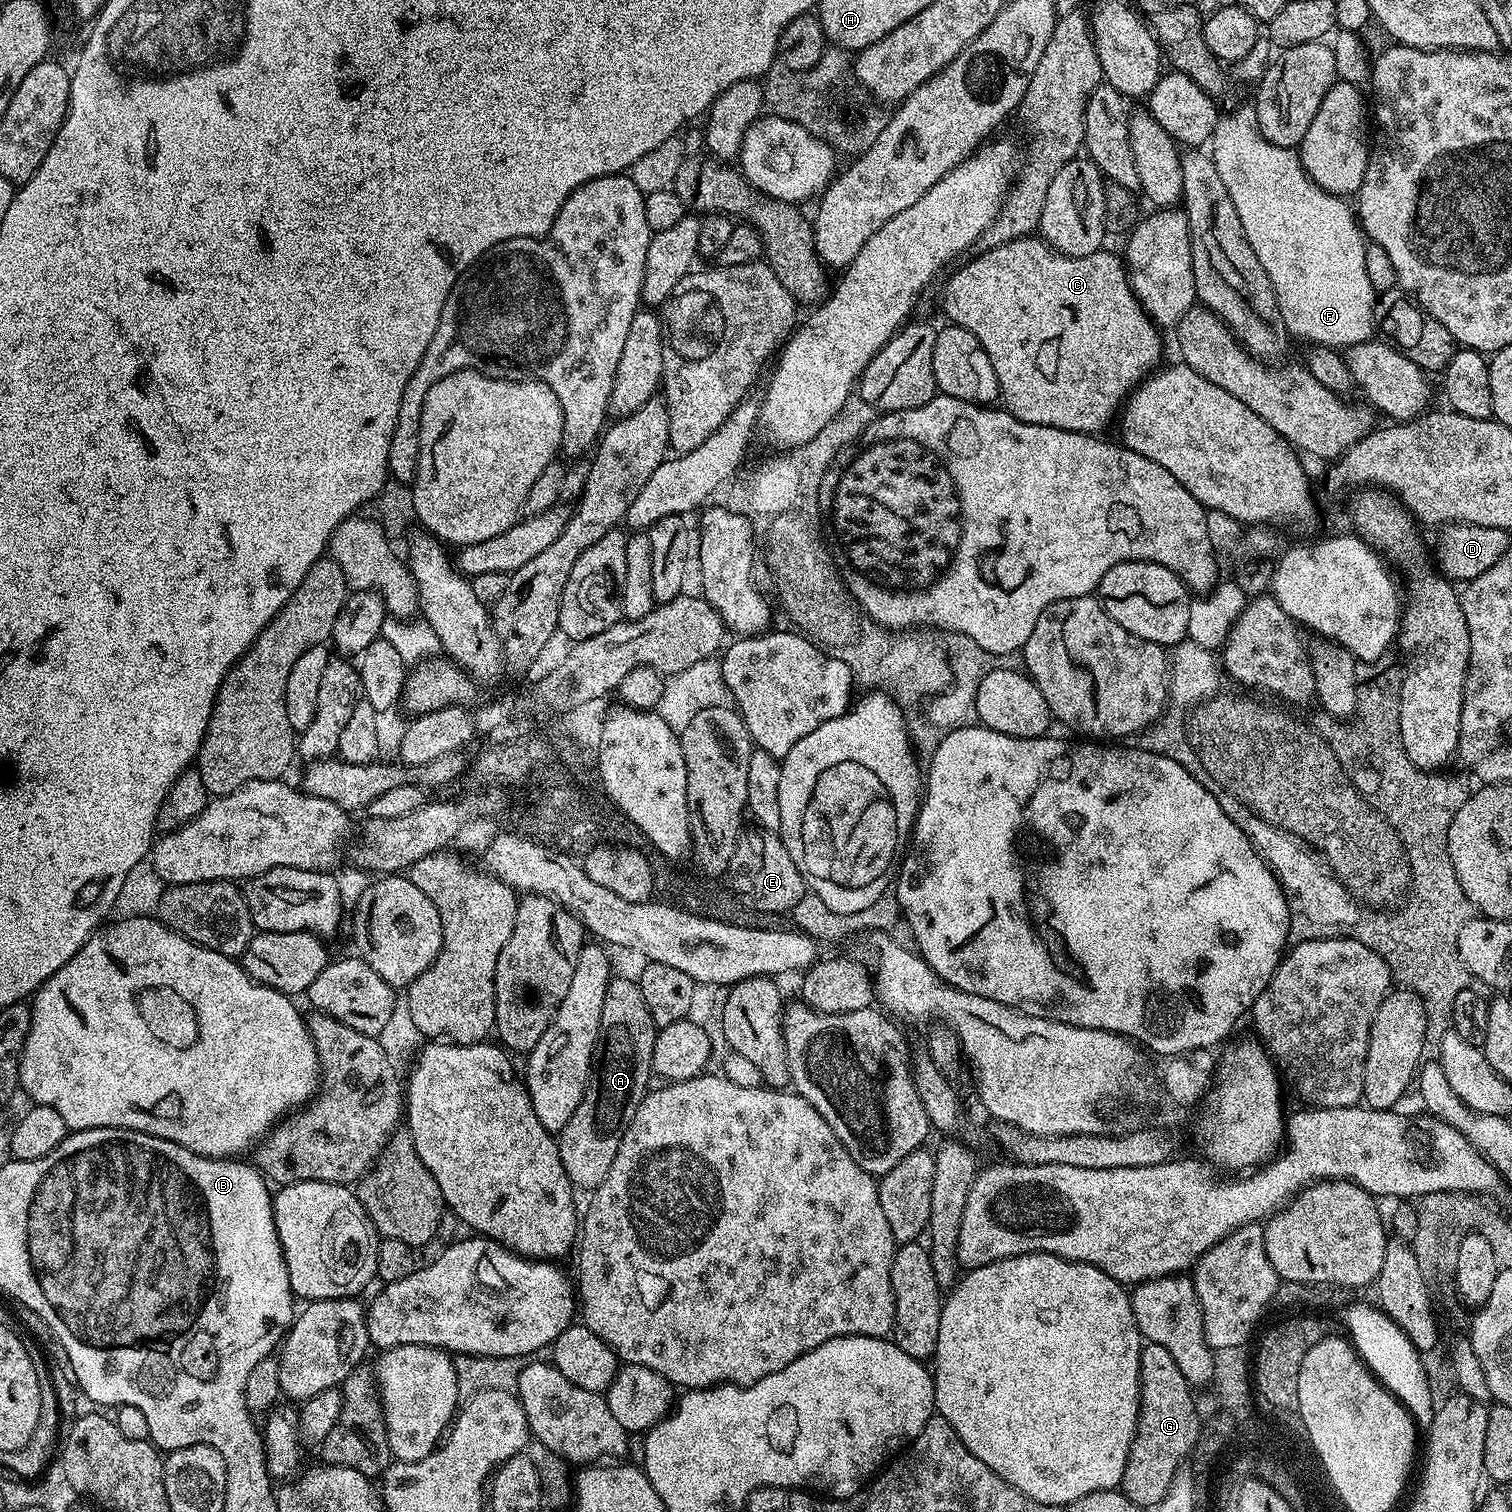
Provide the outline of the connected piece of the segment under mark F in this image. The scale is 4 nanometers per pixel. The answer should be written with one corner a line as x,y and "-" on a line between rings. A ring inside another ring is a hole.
1255,107
1240,108
1233,116
1221,115
1216,122
1216,129
1210,141
1210,155
1214,166
1218,166
1218,174
1225,184
1226,190
1230,190
1230,202
1234,202
1234,210
1238,210
1238,218
1242,218
1242,230
1246,230
1246,238
1250,246
1254,246
1254,254
1258,254
1258,262
1266,270
1270,282
1276,291
1280,313
1284,319
1284,325
1288,327
1289,337
1300,340
1309,340
1307,343
1312,346
1322,348
1332,348
1337,350
1347,350
1362,341
1369,339
1374,332
1374,321
1372,310
1376,307
1378,299
1377,289
1372,289
1372,280
1368,277
1368,264
1364,261
1364,244
1366,237
1358,223
1357,213
1354,211
1347,199
1342,196
1335,196
1326,190
1322,190
1304,173
1304,168
1300,164
1300,154
1296,148
1283,148
1274,146
1260,133
1260,127
1256,121

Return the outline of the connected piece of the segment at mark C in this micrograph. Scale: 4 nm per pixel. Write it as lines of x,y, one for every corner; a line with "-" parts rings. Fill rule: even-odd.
1039,235
1023,236
997,248
984,248
981,256
973,260
965,259
960,269
944,284
944,312
951,323
958,328
970,330
982,342
986,354
990,358
990,366
994,366
996,387
999,395
1004,396
1003,407
1027,424
1045,424
1047,428
1061,428
1067,432
1099,433
1112,420
1112,415
1121,411
1130,393
1141,380
1145,379
1161,363
1160,332
1151,316
1132,293
1132,285
1128,282
1126,264
1119,255
1101,250
1089,256
1062,256
1051,244

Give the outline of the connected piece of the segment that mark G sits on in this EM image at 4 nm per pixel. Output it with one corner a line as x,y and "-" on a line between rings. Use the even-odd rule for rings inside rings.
1145,1343
1140,1350
1140,1417
1126,1458
1126,1470
1118,1485
1130,1502
1155,1509
1166,1498
1176,1475
1193,1455
1202,1416
1196,1413
1193,1385
1178,1370
1178,1362
1162,1346

